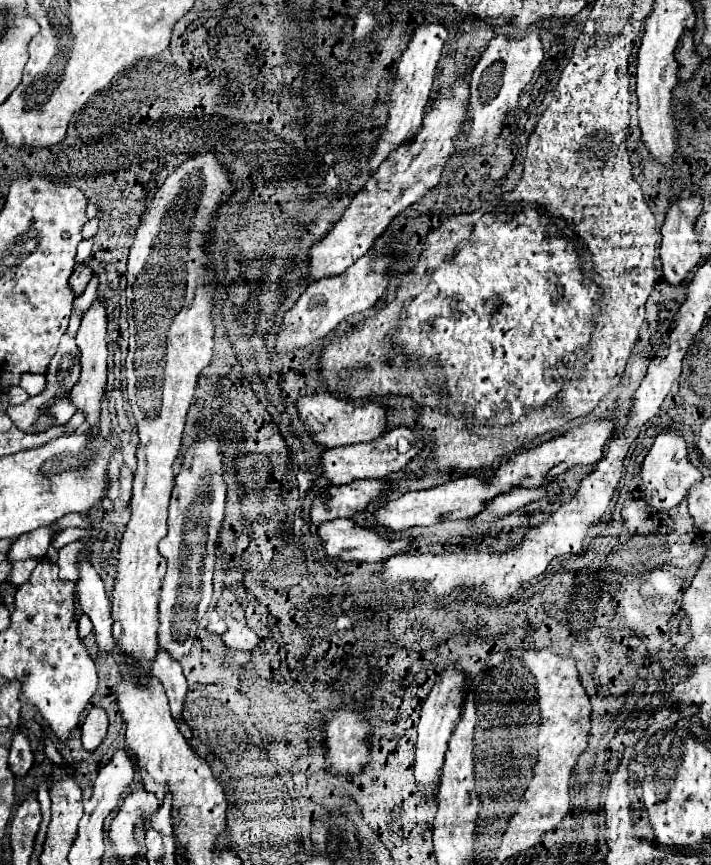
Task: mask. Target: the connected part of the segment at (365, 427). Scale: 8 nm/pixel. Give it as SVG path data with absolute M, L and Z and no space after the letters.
M319 393L319 395L311 395L311 397L301 397L297 403L297 409L299 409L299 415L301 415L307 431L311 433L313 441L317 441L325 447L367 443L389 431L389 427L387 427L389 407L381 405L381 403L373 403L373 401L367 405L355 405L351 401L335 397L331 393Z

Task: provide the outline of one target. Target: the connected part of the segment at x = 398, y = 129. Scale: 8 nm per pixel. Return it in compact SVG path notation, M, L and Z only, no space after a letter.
M429 23L415 29L413 39L407 45L407 51L399 59L397 65L397 81L391 95L391 107L389 107L389 121L385 129L379 135L379 143L375 145L375 155L369 161L371 171L377 171L377 167L389 157L391 151L395 151L399 145L405 145L411 135L417 135L423 119L423 107L427 103L431 83L435 77L435 67L443 49L443 43L447 39L447 29L441 23Z

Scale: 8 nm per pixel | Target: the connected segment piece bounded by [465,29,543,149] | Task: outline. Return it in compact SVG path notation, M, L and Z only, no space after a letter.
M529 29L527 33L523 33L523 37L519 39L511 39L509 35L497 35L491 39L487 51L483 53L481 61L475 65L473 75L471 75L471 101L469 101L469 123L471 123L471 131L465 135L465 139L469 141L471 149L477 149L481 145L485 145L487 141L493 141L499 137L507 115L515 109L519 95L523 91L523 87L531 81L533 71L537 69L537 65L543 59L543 47L539 41L539 35L535 29Z

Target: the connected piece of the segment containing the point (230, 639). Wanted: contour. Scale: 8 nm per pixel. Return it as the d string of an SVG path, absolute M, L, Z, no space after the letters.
M231 615L225 617L229 629L227 633L223 635L223 643L231 649L237 649L237 651L245 651L245 653L251 653L257 645L259 645L259 637L255 635L255 631L251 631L247 625L235 621Z

